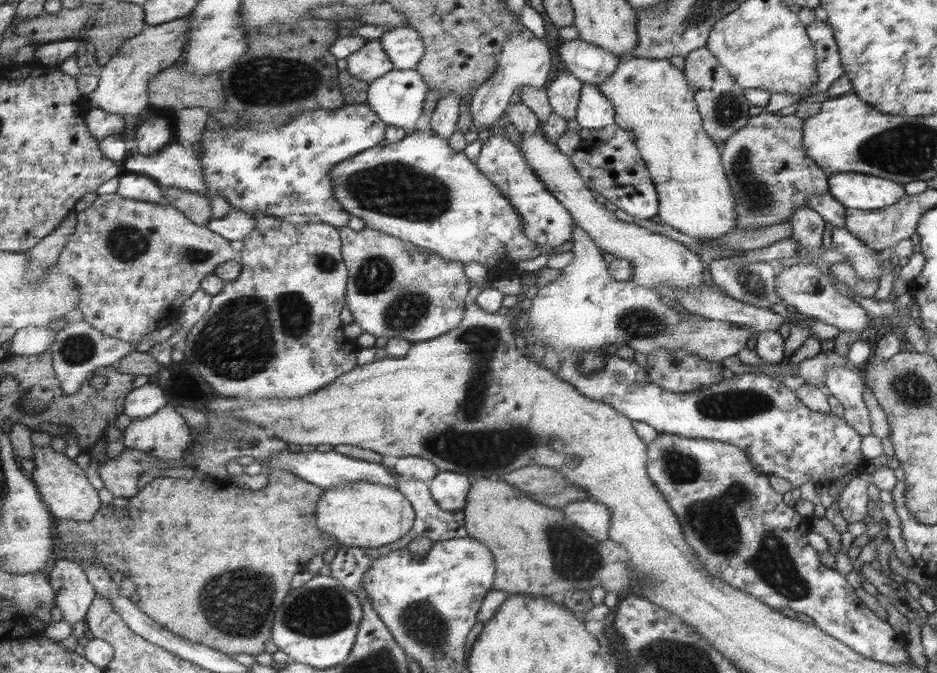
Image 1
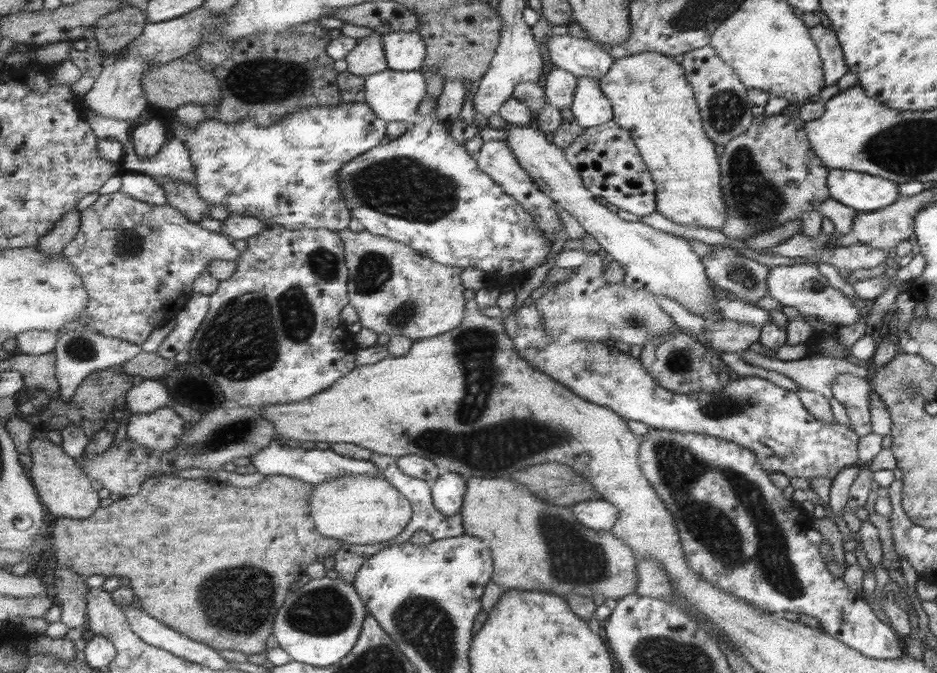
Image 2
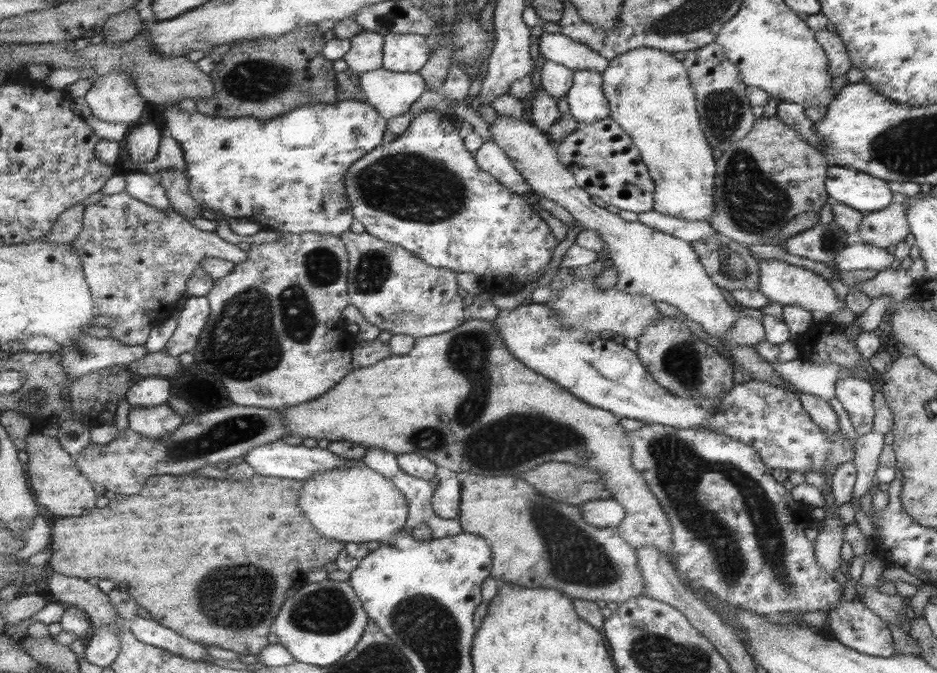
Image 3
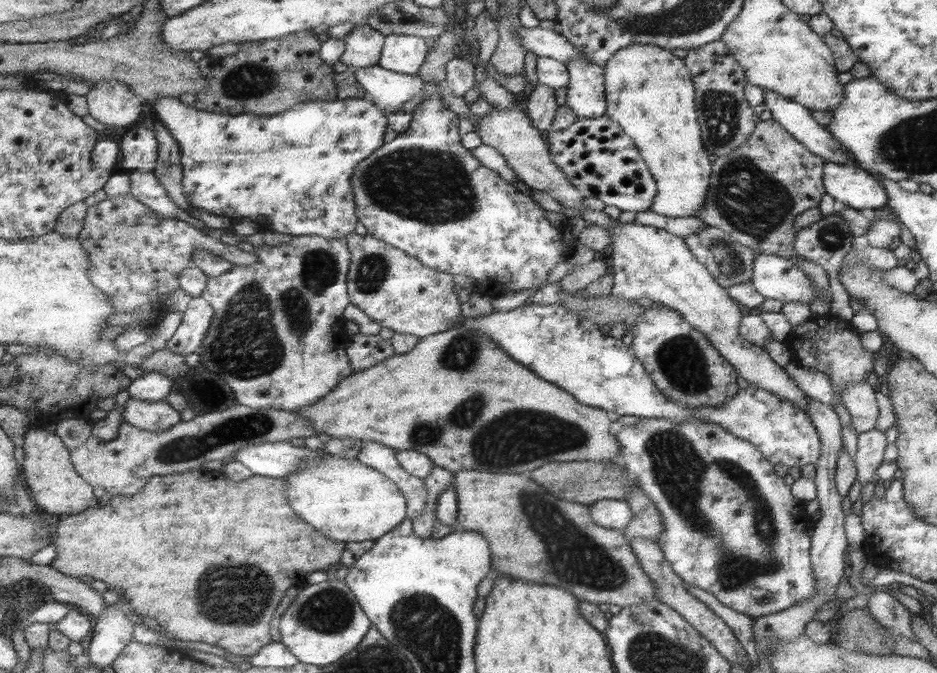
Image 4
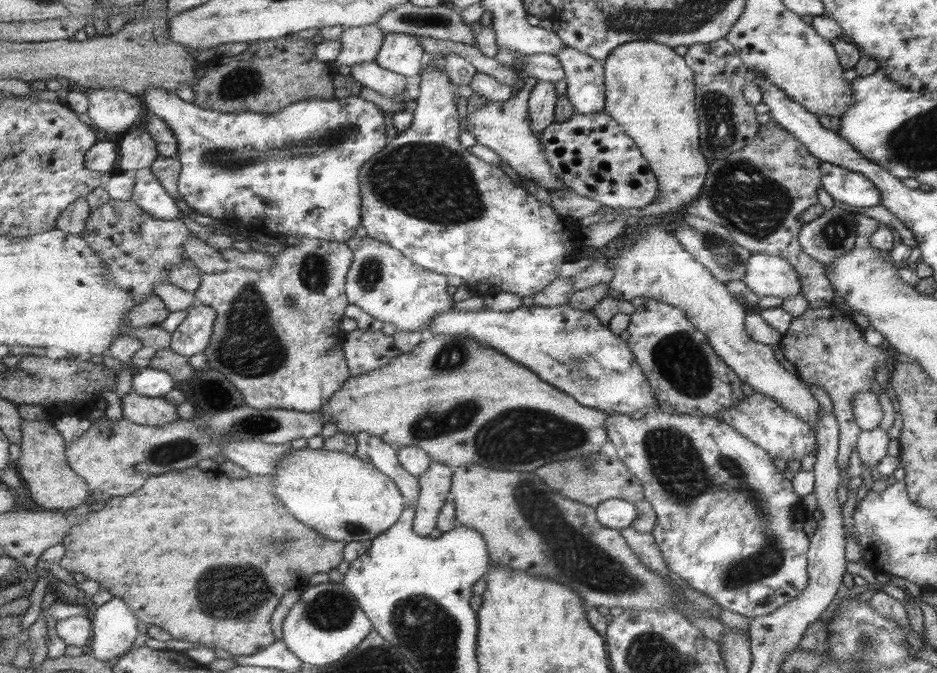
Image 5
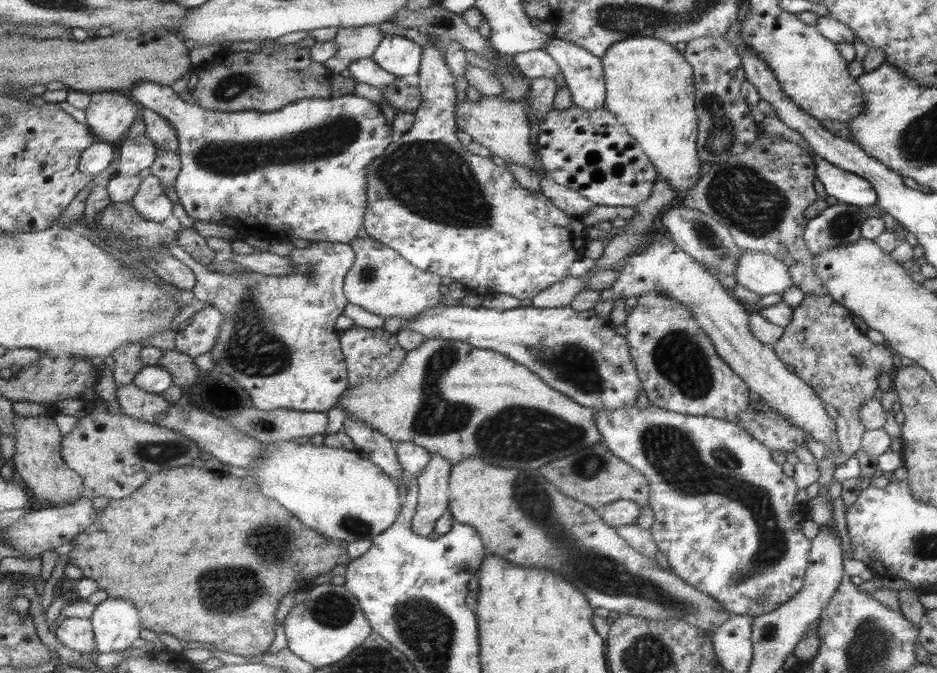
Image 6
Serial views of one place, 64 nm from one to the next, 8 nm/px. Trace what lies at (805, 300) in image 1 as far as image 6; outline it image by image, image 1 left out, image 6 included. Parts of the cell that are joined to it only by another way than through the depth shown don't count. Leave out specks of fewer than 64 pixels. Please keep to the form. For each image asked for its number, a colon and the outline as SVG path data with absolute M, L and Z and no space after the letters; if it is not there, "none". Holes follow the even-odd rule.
2: M797 262L793 266L773 266L769 268L769 296L777 300L783 308L797 308L801 314L815 316L821 322L849 326L855 324L861 316L859 310L853 308L851 300L845 298L839 290L833 290L829 282L819 274L819 270L811 262Z
3: M759 260L761 282L757 282L757 290L769 298L769 302L777 302L781 306L801 306L809 312L825 312L827 316L845 310L845 302L841 302L835 292L829 288L829 282L805 268L789 266L781 260Z
4: M761 254L753 260L751 288L757 290L765 300L781 300L783 304L811 304L817 298L823 300L819 290L815 290L815 286L791 260L771 254Z
5: M751 254L745 262L745 278L741 284L757 294L759 298L789 298L795 294L803 294L791 264L779 256L767 254Z
6: M755 250L739 252L739 260L733 270L733 280L735 284L755 292L761 298L771 294L783 294L785 290L789 290L789 286L793 286L787 274L787 266L783 262L779 262L771 254Z

